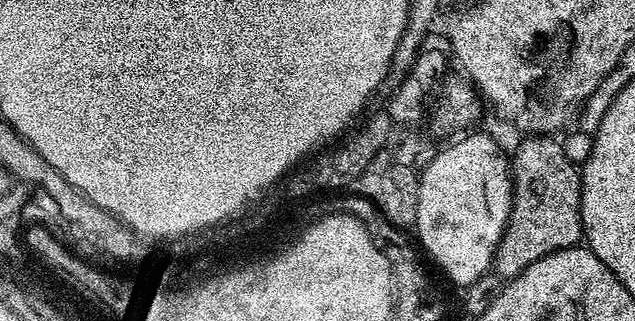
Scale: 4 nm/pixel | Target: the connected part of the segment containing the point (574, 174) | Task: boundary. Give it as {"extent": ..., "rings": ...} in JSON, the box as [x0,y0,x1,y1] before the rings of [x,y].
{"extent":[492,136,584,280],"rings":[[[528,136],[510,158],[512,168],[512,211],[504,229],[502,240],[492,261],[492,270],[502,280],[516,278],[530,264],[542,260],[550,252],[581,245],[584,229],[580,219],[581,171],[570,160],[566,160],[563,145],[552,136]]]}

